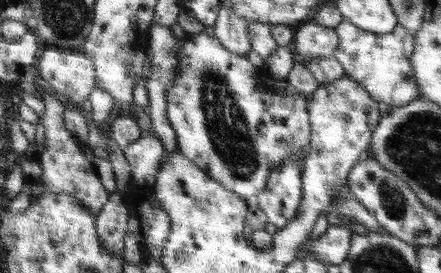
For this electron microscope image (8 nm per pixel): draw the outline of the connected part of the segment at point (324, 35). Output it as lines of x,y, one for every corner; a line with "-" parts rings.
308,19
294,26
291,48
296,63
307,64
309,58
331,57
338,47
338,36
329,28

